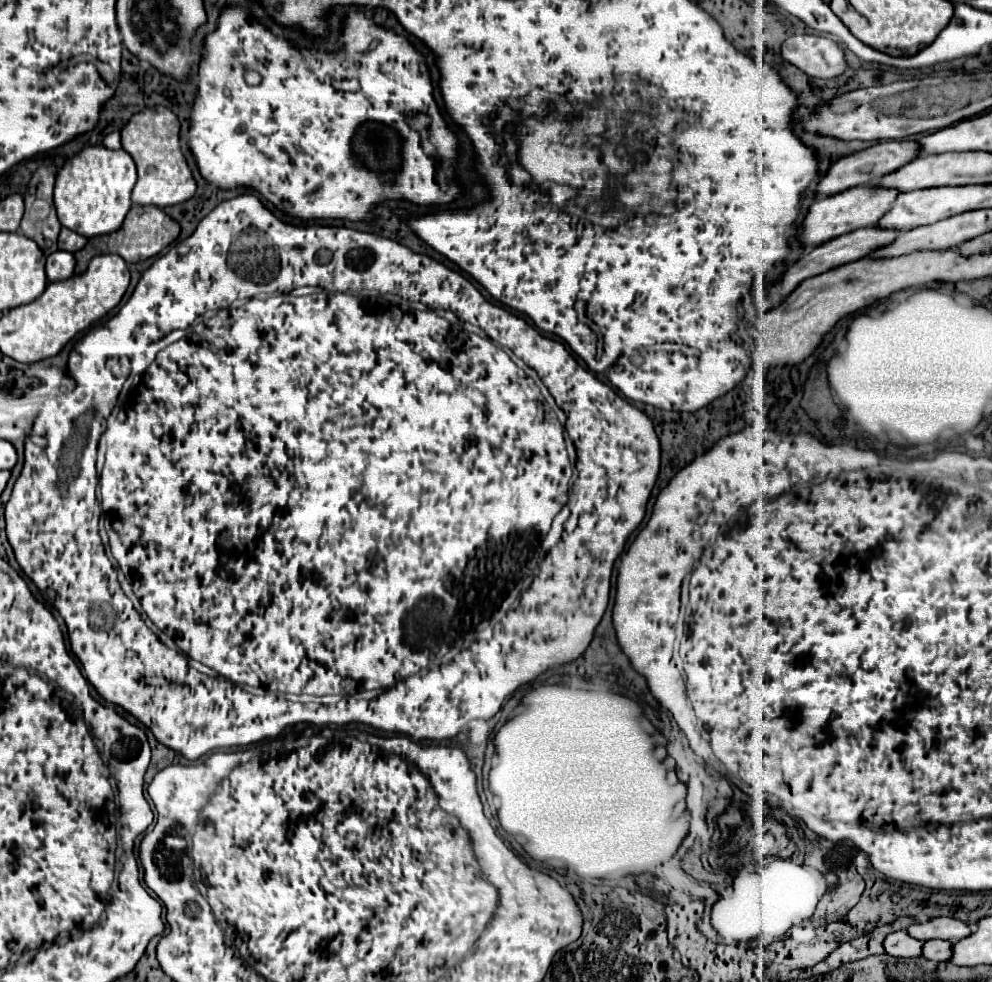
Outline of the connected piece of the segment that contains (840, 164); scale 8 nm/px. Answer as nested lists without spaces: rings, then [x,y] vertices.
[[[908,139],[908,141],[882,141],[882,143],[876,143],[868,149],[856,151],[852,155],[846,155],[842,159],[838,159],[836,163],[832,163],[832,167],[826,171],[826,175],[822,179],[818,179],[818,183],[814,185],[814,191],[818,195],[828,197],[828,195],[836,195],[840,191],[852,189],[852,187],[874,185],[874,183],[878,183],[878,179],[882,179],[890,171],[896,171],[898,167],[912,161],[914,157],[918,157],[918,143],[916,141]]]

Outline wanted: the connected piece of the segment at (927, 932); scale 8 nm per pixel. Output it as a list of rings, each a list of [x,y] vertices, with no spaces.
[[[934,917],[926,923],[916,923],[910,925],[908,935],[912,935],[914,939],[926,941],[926,939],[944,939],[944,941],[958,941],[962,939],[966,933],[970,933],[968,925],[952,919],[952,917]]]

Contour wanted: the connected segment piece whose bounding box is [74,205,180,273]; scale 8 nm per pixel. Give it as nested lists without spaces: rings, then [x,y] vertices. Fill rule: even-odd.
[[[132,205],[128,215],[126,215],[126,219],[124,219],[124,223],[122,223],[122,227],[118,231],[108,233],[108,235],[92,237],[92,239],[88,239],[88,245],[84,249],[74,253],[74,257],[76,257],[76,273],[84,273],[88,263],[90,263],[90,259],[94,255],[102,255],[102,253],[116,253],[126,263],[138,263],[142,259],[158,255],[178,235],[180,235],[180,225],[172,217],[168,217],[162,209],[158,209],[158,207],[144,207],[144,205]]]

